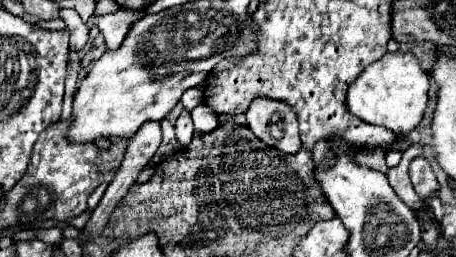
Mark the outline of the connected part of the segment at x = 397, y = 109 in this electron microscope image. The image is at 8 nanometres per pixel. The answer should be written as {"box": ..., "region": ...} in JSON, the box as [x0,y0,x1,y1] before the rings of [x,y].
{"box":[348,52,430,134],"region":[[[394,52],[386,54],[374,64],[370,64],[348,88],[348,110],[360,120],[384,126],[396,134],[408,134],[414,130],[428,104],[430,76],[420,68],[414,54]]]}

